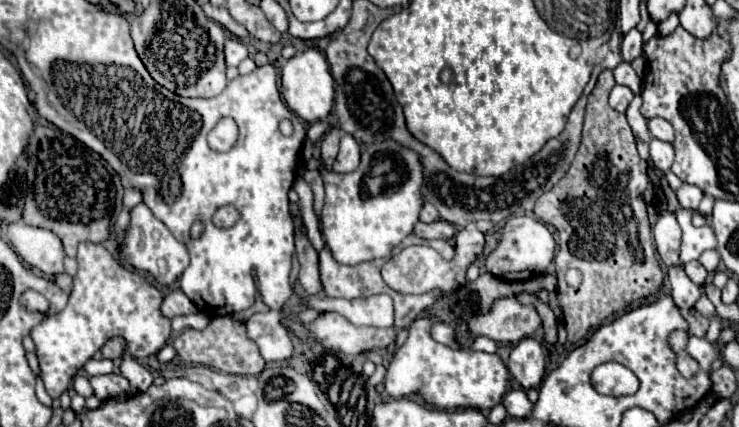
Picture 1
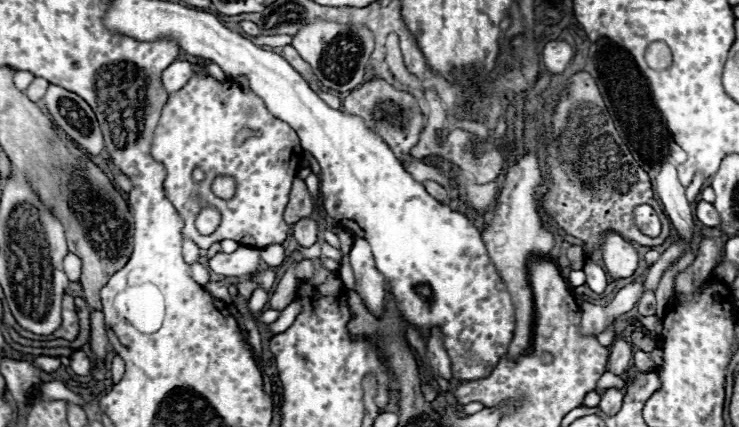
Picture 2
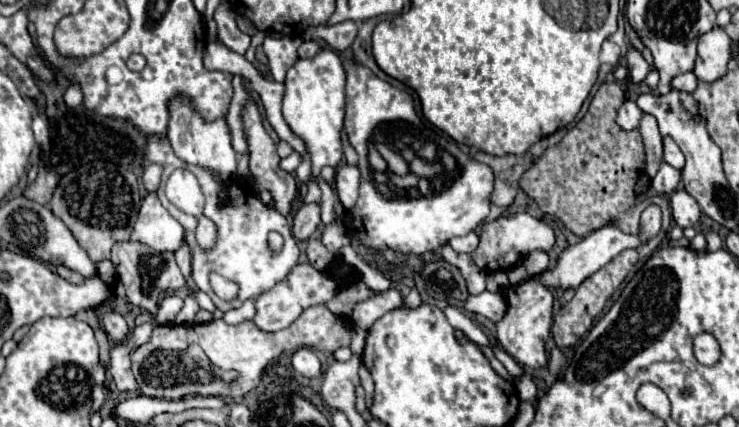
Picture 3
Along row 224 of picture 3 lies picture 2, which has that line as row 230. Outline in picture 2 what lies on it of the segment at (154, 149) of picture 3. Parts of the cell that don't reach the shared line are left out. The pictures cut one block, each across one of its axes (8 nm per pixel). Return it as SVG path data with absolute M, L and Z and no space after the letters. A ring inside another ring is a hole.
M194 74L182 90L168 98L154 136L160 138L154 142L154 158L164 162L168 170L164 190L184 218L182 236L192 238L202 250L208 250L214 242L226 238L256 250L286 240L290 226L284 224L282 214L288 204L292 180L298 172L302 148L296 132L286 122L274 118L256 94L244 94L232 80L218 82L206 74ZM244 128L260 130L262 136L246 138L242 144L236 144L238 132ZM166 136L170 136L170 148L168 140L164 140ZM194 168L204 170L206 178L202 184L192 182ZM216 176L232 176L236 180L234 198L210 198L210 182ZM206 204L212 204L222 212L218 230L208 238L200 236L194 226L198 212Z

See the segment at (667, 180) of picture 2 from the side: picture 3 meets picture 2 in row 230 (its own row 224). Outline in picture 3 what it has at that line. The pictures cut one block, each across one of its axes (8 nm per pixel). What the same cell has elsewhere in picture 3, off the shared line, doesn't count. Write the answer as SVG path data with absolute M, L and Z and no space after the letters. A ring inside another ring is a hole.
M676 190L674 194L670 194L670 206L672 216L680 228L694 226L702 214L698 202L686 190Z

